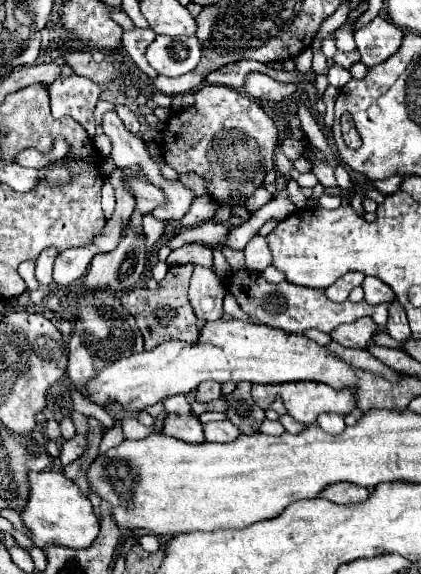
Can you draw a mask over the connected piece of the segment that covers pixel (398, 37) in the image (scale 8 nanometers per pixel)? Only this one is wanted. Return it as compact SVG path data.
M374 17L364 29L354 33L362 63L366 67L378 65L394 55L402 43L402 29L382 17Z

